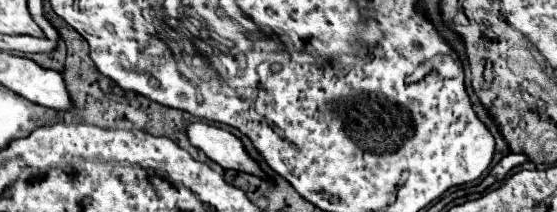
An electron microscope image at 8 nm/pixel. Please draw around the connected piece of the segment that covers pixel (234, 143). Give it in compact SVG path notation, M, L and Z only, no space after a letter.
M194 121L186 127L188 139L194 147L204 151L214 163L218 163L224 169L236 169L236 171L246 171L258 177L266 177L260 167L248 157L244 145L240 143L238 137L232 133L208 125L204 121Z

